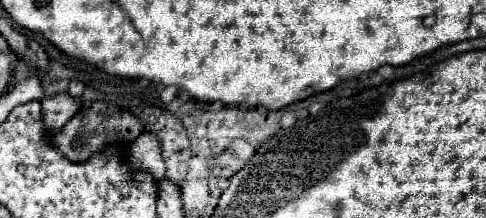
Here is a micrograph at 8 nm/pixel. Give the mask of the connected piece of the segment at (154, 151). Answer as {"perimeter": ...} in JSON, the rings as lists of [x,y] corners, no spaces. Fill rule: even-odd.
{"perimeter":[[[144,132],[140,134],[128,148],[130,154],[130,164],[134,170],[146,170],[148,174],[152,174],[156,180],[162,180],[166,174],[166,164],[162,158],[162,150],[160,150],[160,142],[156,140],[158,136],[154,136],[152,132]]]}

